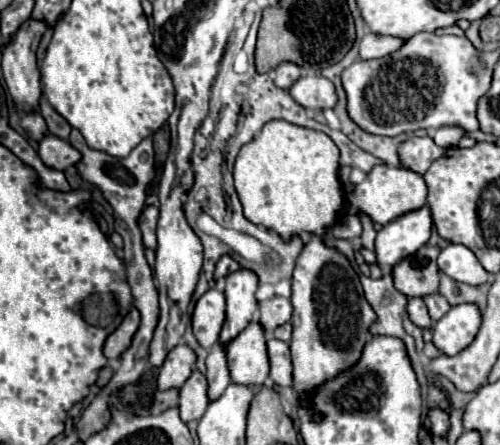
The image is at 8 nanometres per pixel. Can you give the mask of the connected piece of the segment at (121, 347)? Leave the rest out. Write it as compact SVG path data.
M131 307L127 317L123 319L123 323L105 341L103 353L105 353L107 359L119 359L131 347L131 341L133 341L133 335L137 333L137 329L139 329L139 323L141 323L139 311L135 307Z

